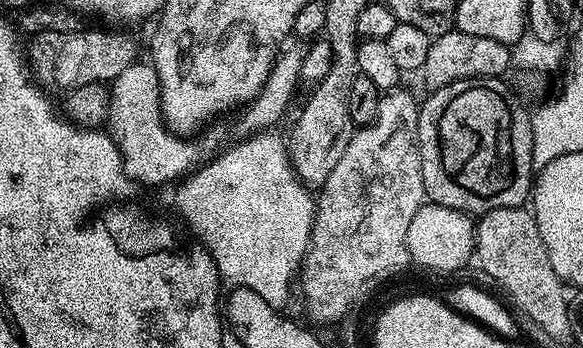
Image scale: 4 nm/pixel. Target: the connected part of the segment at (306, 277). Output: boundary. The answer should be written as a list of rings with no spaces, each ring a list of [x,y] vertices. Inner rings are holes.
[[[398,88],[382,93],[381,102],[377,105],[377,115],[371,124],[354,129],[351,136],[351,144],[347,144],[347,152],[339,159],[339,164],[335,164],[335,172],[327,176],[324,186],[319,190],[319,201],[317,202],[317,215],[313,217],[313,235],[309,241],[309,250],[305,253],[305,260],[301,264],[299,271],[299,294],[309,302],[310,309],[317,318],[335,318],[345,310],[349,299],[356,294],[358,286],[366,284],[367,281],[380,279],[380,274],[393,274],[396,270],[401,270],[405,265],[410,265],[411,259],[407,248],[407,228],[411,228],[411,220],[415,217],[415,212],[426,205],[425,189],[423,188],[423,172],[421,171],[421,161],[419,160],[419,148],[417,147],[417,112],[419,109],[418,99],[413,99],[405,91],[405,88]]]

